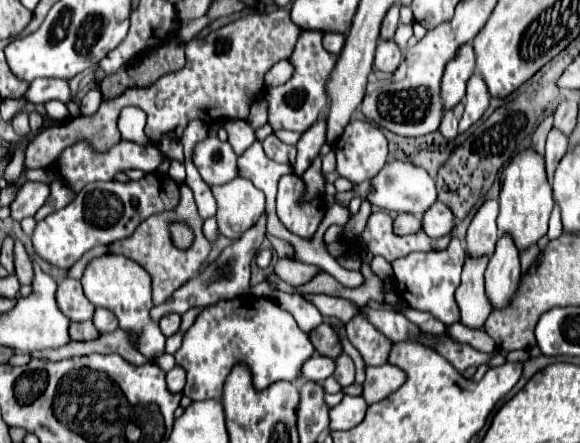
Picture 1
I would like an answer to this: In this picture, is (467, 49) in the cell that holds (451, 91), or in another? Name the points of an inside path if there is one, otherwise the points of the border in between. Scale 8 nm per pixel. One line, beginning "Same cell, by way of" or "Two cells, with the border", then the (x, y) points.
Same cell, by way of (449, 86)

